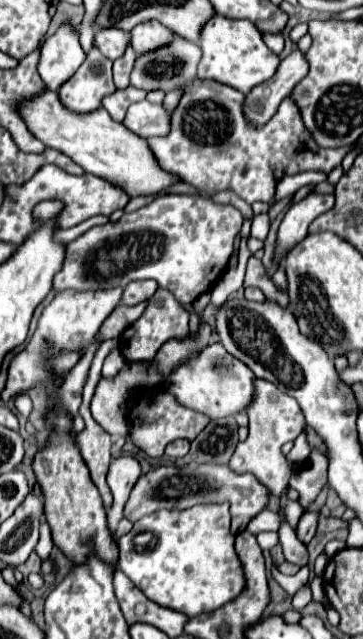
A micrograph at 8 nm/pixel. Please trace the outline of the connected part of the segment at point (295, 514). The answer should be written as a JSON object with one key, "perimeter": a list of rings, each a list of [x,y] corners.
{"perimeter":[[[287,486],[281,496],[280,505],[285,511],[286,519],[290,526],[295,530],[297,523],[303,514],[303,508],[297,501],[290,500],[287,496],[289,486]]]}

